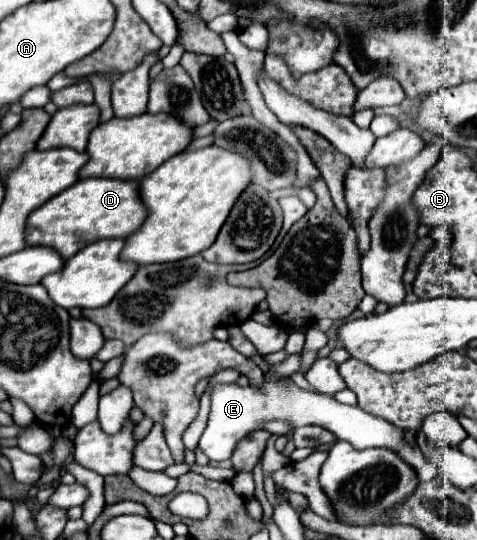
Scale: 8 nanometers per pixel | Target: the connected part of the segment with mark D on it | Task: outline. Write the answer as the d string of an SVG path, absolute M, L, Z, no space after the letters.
M88 177L80 179L72 187L64 189L42 207L30 213L26 227L28 245L48 245L58 249L64 259L76 255L82 247L100 241L100 239L116 239L128 237L142 227L148 217L146 205L140 199L138 181L124 179L100 179Z

